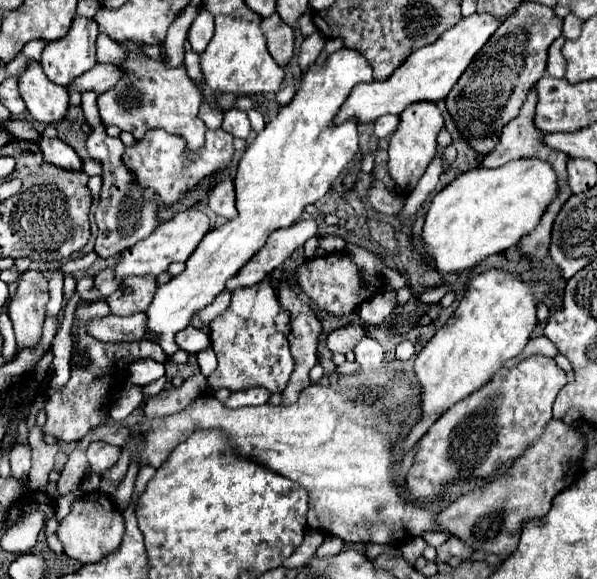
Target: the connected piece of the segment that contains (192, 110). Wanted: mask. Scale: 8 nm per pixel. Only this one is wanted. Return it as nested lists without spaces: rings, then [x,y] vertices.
[[[124,42],[130,50],[128,58],[120,62],[126,70],[126,82],[120,80],[112,90],[98,96],[100,118],[106,126],[114,124],[124,132],[130,132],[136,140],[144,138],[150,128],[164,128],[170,134],[178,134],[188,142],[188,154],[194,154],[204,144],[206,126],[198,118],[198,108],[202,104],[200,88],[188,78],[186,68],[168,68],[162,60],[152,60],[140,54],[140,44]]]

